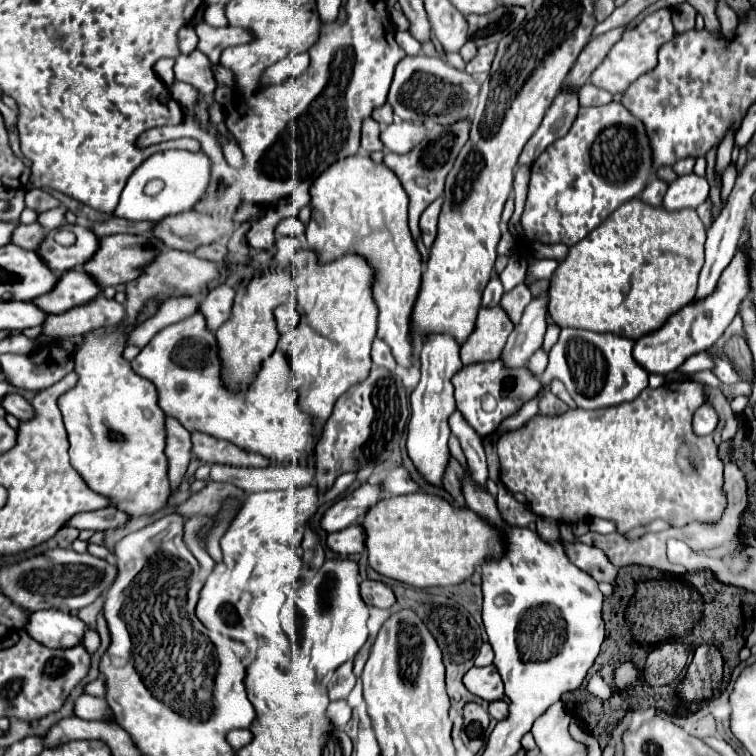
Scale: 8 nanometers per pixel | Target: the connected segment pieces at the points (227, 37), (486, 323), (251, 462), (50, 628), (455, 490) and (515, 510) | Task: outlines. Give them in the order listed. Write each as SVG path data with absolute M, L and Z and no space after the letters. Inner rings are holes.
M199 20L195 24L195 32L199 36L197 50L207 54L207 58L213 64L219 64L219 56L225 48L235 44L247 44L253 40L253 34L245 28L225 26L225 28L213 28L205 20Z
M499 306L479 308L475 328L461 346L463 364L497 360L511 330L513 322Z
M193 432L191 442L193 442L193 454L197 456L197 460L207 462L207 464L221 462L221 464L229 464L229 466L247 466L247 468L275 464L259 454L245 452L227 440L217 440L217 438L201 434L201 432Z
M39 610L33 612L23 626L25 632L43 646L49 648L71 648L81 644L83 632L87 630L85 624L67 612L59 610Z
M451 458L447 472L445 472L445 478L443 478L443 488L451 494L455 506L461 506L461 508L465 508L465 498L463 498L463 490L461 490L463 478L465 478L463 466L455 458Z
M501 488L499 494L497 494L497 508L499 508L499 512L501 512L501 518L503 518L507 524L511 524L511 526L521 526L521 528L525 528L525 526L529 526L531 522L535 522L535 518L537 518L537 516L529 510L527 504L519 504L519 502L511 496L511 492L505 490L505 488Z

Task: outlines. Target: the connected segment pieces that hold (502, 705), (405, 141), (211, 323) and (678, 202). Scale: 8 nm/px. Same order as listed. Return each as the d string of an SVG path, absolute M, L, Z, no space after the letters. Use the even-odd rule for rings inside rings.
M495 700L495 702L491 702L489 704L489 714L495 718L495 720L503 720L505 716L507 716L507 702L503 702L503 700Z
M395 120L393 124L385 126L381 130L381 142L385 150L395 152L395 154L407 154L413 150L421 138L425 138L427 126L421 122L405 122L405 120Z
M221 284L213 292L209 292L201 304L199 310L207 318L207 326L215 332L231 314L231 306L235 300L235 288L231 284Z
M685 174L669 184L669 190L663 198L663 206L667 210L697 208L707 200L707 196L709 196L707 178L697 174Z

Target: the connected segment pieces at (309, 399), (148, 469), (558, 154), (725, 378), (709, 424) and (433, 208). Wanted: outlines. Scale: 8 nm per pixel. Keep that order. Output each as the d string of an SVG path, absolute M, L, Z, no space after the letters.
M301 250L295 258L295 286L297 286L297 310L301 312L301 324L279 338L279 348L287 352L289 362L299 380L297 404L303 412L313 414L317 422L317 434L329 418L335 400L345 394L353 384L361 382L371 370L371 344L377 334L377 304L371 296L375 270L361 254L345 254L333 262L319 262L319 254L313 250Z
M121 320L117 326L105 326L101 330L95 330L95 332L89 332L89 334L83 334L83 344L79 346L79 350L75 352L75 372L79 376L79 382L67 390L59 400L59 410L63 414L63 422L65 422L65 428L67 428L67 434L69 434L69 442L71 442L71 448L69 448L69 456L71 456L71 466L79 472L79 476L85 480L85 484L89 484L89 488L97 494L103 494L107 496L109 500L115 502L115 506L125 512L129 518L139 518L139 516L153 516L157 514L159 510L163 510L167 506L167 500L169 500L169 480L167 480L167 458L165 458L165 414L163 410L159 408L157 404L157 390L155 386L141 378L139 374L133 372L133 368L129 366L129 362L123 358L123 350L127 346L127 340L129 340L129 334L133 330L125 330L125 320Z
M609 102L605 106L579 108L579 114L571 130L547 146L545 152L535 160L531 170L529 194L525 202L525 212L521 218L525 238L519 242L523 252L529 252L533 242L555 244L563 242L567 246L583 240L591 230L595 230L613 210L617 210L627 200L639 196L653 176L653 150L649 150L649 136L641 120L633 118L621 102Z
M715 356L713 358L713 374L721 380L721 382L725 382L725 384L735 384L735 382L739 382L739 376L737 376L737 372L735 372L735 368L725 360L725 358L721 358L721 356Z
M703 404L697 408L697 412L693 414L693 432L699 436L707 436L713 434L717 426L717 414L713 410L711 404Z
M437 198L423 214L421 214L421 220L419 220L419 228L421 228L421 238L423 238L423 244L428 249L431 248L433 240L435 240L435 234L437 234L437 216L439 216L439 210L441 210L441 198Z

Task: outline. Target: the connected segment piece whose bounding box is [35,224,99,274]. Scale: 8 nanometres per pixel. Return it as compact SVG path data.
M69 224L67 226L69 232L75 234L75 244L71 246L61 246L53 240L53 230L45 234L41 246L37 246L37 254L41 254L41 258L45 258L45 264L57 272L63 274L67 270L73 270L75 266L83 266L95 252L97 252L97 236L83 226L77 224Z

